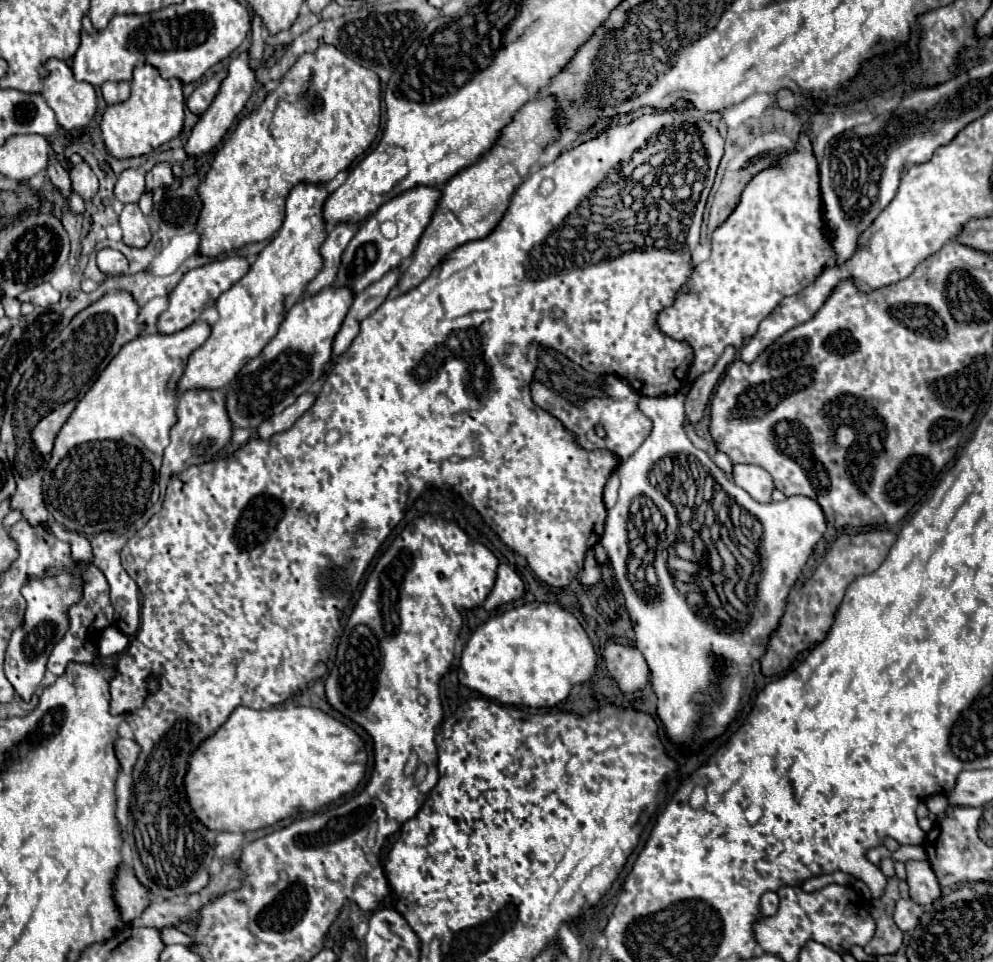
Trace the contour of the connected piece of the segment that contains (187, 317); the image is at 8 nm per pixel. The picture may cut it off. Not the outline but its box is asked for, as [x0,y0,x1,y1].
[158,255,250,333]

